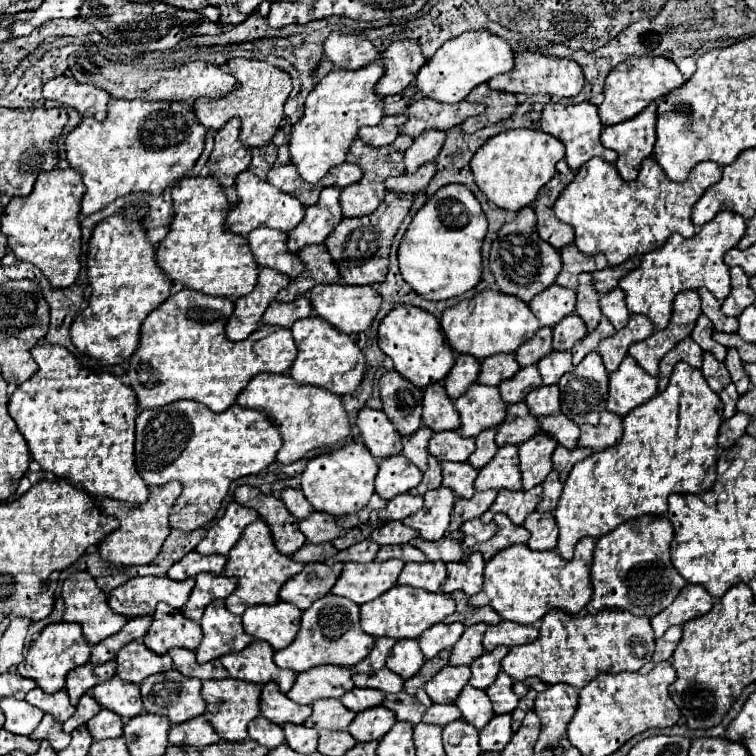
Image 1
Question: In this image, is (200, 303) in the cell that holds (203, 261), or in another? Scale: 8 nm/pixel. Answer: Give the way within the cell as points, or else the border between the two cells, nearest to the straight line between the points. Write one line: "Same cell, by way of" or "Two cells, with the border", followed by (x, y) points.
Two cells, with the border (185, 287), (194, 290), (199, 290), (200, 292), (208, 293), (214, 296), (225, 296), (230, 298), (230, 300), (235, 301)

